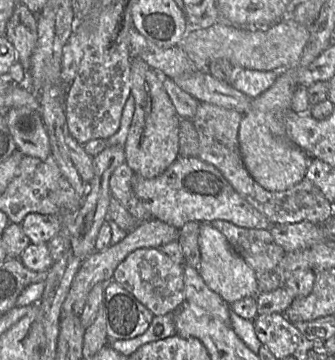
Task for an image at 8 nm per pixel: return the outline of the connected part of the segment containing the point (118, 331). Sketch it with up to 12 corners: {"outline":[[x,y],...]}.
{"outline":[[105,283],[111,340],[144,333],[154,314],[129,291]]}

